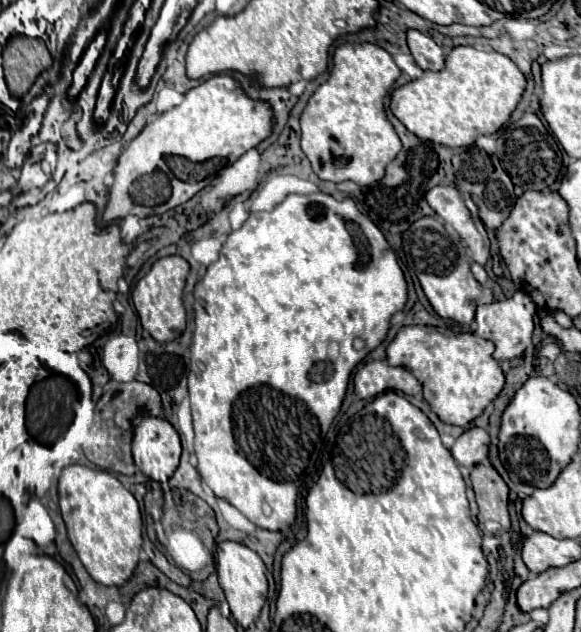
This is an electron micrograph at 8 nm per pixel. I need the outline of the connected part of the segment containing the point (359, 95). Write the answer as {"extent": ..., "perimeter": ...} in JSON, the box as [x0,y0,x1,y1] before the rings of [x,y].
{"extent":[300,43,402,185],"perimeter":[[[346,43],[336,49],[330,79],[316,89],[300,117],[302,151],[320,179],[372,185],[384,177],[386,165],[402,149],[400,137],[384,111],[384,97],[398,77],[398,65],[378,45]]]}

